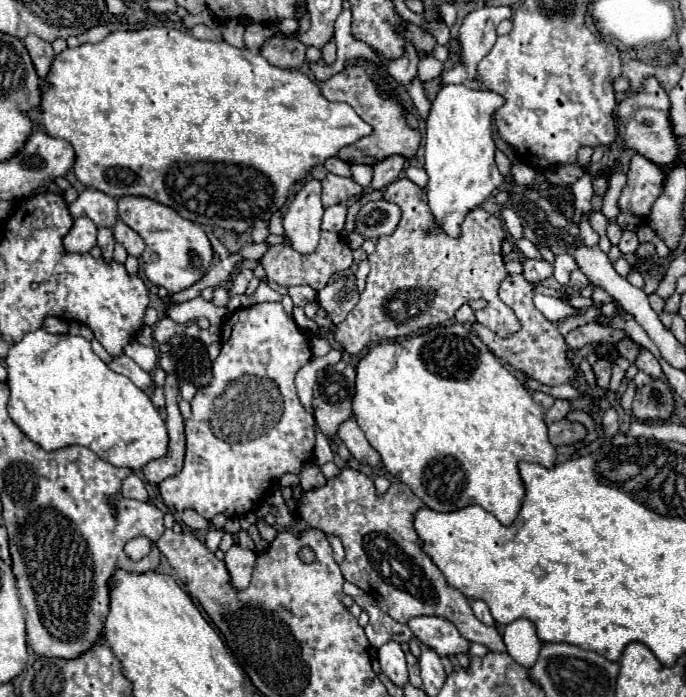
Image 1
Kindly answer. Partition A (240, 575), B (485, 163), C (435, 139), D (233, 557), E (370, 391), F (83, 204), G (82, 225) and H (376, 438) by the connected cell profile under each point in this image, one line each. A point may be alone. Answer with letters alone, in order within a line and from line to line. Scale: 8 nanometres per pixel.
A D
B C
E H
F
G

